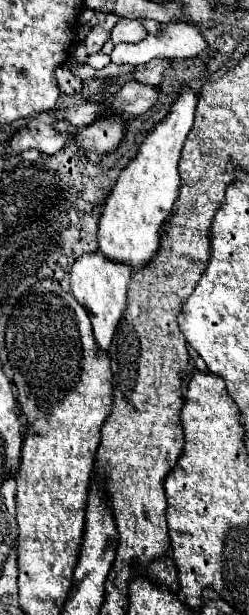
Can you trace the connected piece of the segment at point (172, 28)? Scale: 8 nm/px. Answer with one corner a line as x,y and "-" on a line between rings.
169,23
163,25
161,35
147,35
141,43
135,45
115,45
111,51
111,61
117,65
143,65
155,57
195,59
207,45
209,43
201,35
199,27
193,27
189,23

